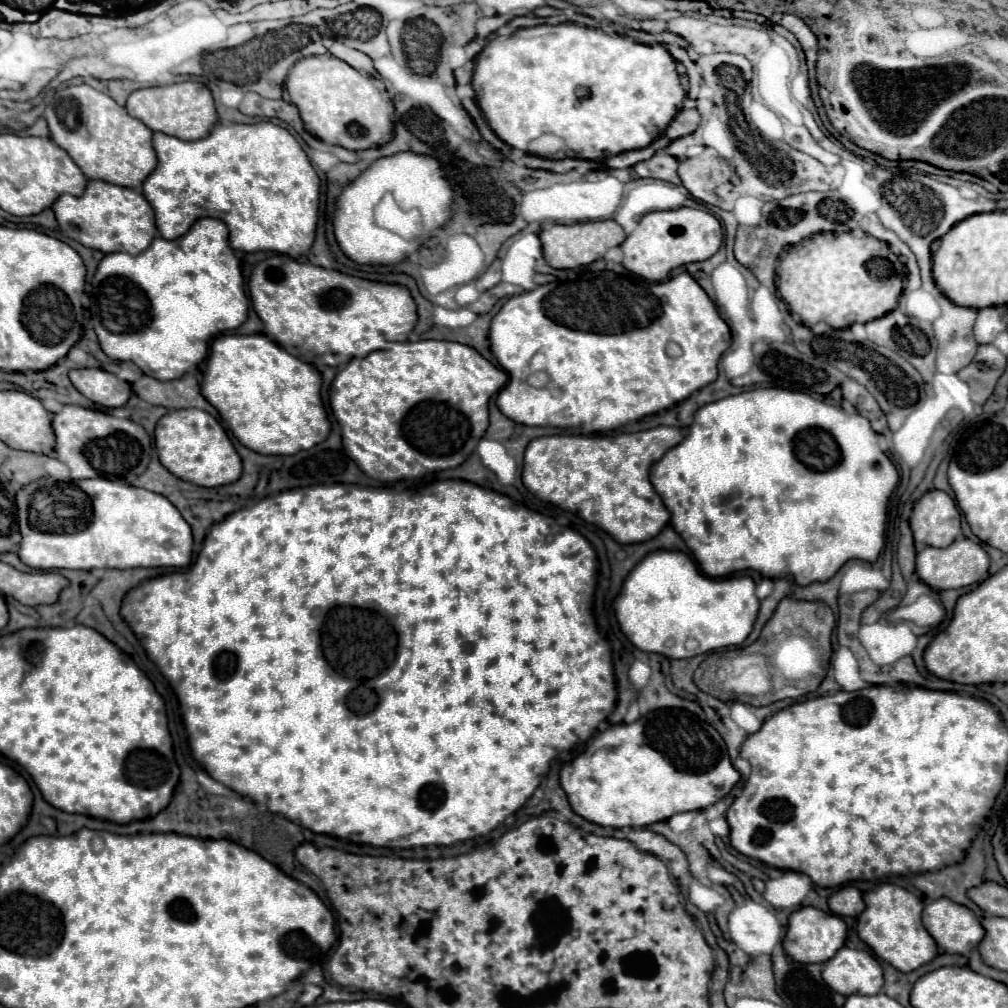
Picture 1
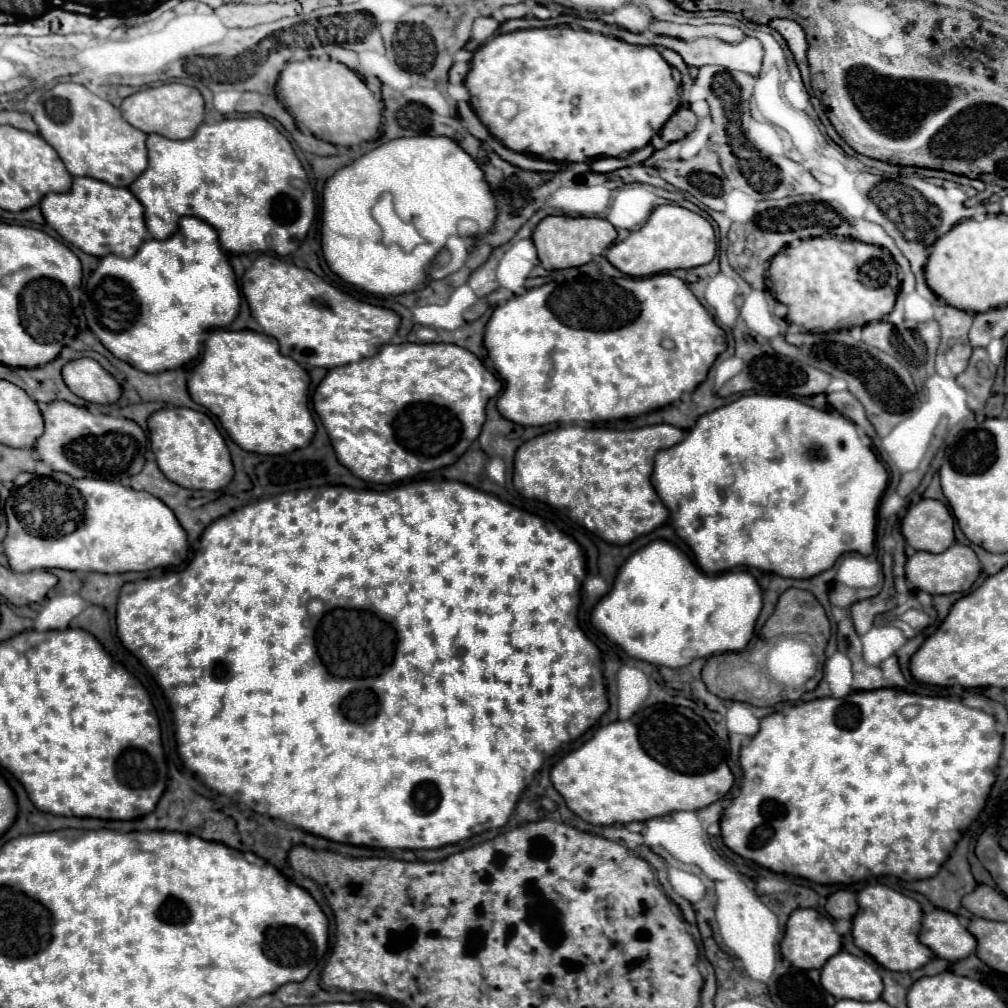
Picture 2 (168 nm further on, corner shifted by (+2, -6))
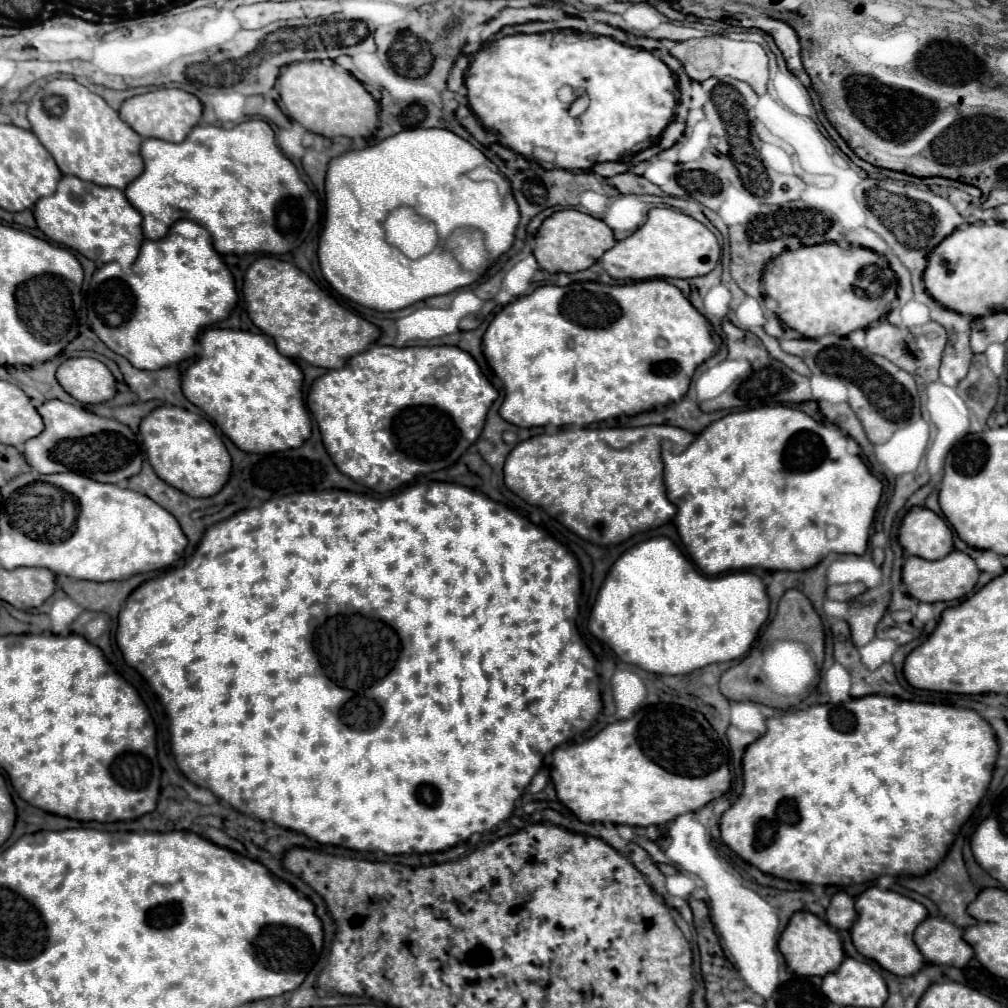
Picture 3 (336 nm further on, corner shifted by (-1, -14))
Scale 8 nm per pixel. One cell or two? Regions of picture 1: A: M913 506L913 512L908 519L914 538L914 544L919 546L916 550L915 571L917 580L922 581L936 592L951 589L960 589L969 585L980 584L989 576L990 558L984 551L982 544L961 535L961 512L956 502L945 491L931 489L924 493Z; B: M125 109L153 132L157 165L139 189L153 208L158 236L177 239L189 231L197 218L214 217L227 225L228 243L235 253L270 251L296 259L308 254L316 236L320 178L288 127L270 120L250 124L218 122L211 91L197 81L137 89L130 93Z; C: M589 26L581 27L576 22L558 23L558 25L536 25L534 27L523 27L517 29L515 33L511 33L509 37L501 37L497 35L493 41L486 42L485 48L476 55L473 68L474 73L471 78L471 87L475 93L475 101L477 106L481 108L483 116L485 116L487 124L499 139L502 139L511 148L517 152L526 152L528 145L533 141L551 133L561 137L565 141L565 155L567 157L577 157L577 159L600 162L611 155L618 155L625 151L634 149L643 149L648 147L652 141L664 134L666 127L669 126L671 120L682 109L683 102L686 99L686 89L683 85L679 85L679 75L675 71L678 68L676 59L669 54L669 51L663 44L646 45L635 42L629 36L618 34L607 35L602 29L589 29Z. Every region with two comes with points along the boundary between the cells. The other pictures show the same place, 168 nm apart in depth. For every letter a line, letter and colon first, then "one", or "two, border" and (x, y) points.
A: two, border (960, 535), (943, 547), (929, 545), (919, 547)
B: two, border (218, 122), (203, 137), (194, 140), (184, 140), (165, 132), (153, 132)
C: one

